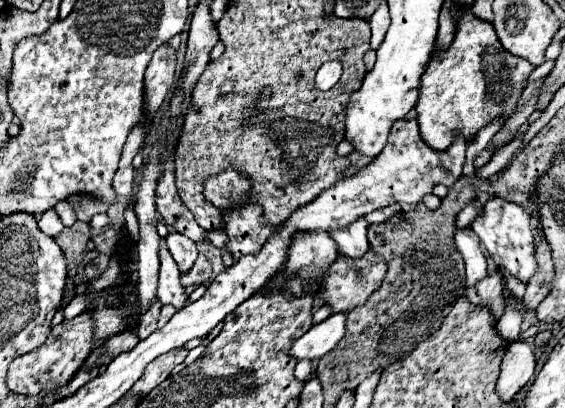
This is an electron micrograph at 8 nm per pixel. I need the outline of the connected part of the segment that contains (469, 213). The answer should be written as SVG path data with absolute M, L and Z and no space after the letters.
M475 198L475 200L471 200L461 212L459 212L459 216L457 216L457 220L455 220L455 224L457 224L457 228L465 228L465 226L471 226L471 220L477 216L477 210L481 208L481 200L479 198Z

